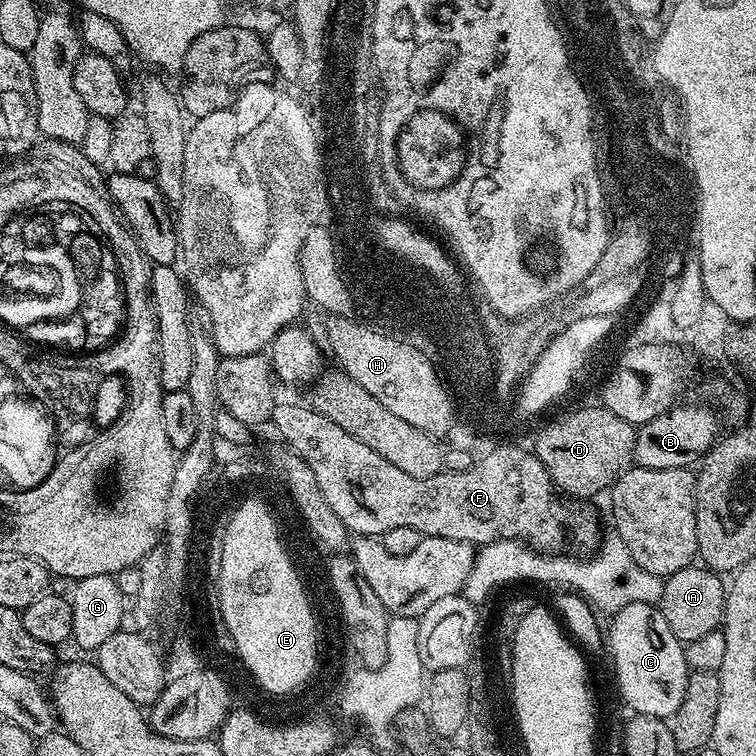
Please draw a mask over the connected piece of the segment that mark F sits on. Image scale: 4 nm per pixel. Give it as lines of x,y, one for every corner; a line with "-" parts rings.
277,403
276,409
272,411
270,421
271,427
276,427
276,432
281,436
283,443
291,448
293,452
298,453
306,462
306,466
310,466
310,470
314,470
314,478
318,482
318,490
322,490
322,498
326,498
326,502
330,502
330,510
334,510
334,514
338,514
338,518
342,518
342,522
347,526
349,533
358,536
375,536
382,538
386,534
386,530
395,530
398,526
410,526
410,530
418,530
421,536
437,536
438,538
454,538
458,542
466,542
473,546
483,546
492,544
496,540
519,540
528,542
531,536
541,536
544,540
553,540
554,543
564,543
569,553
584,554
589,550
595,549
598,544
598,537
601,535
600,528
596,525
596,516
588,508
583,508
583,503
566,502
570,504
559,504
556,501
558,497
557,489
549,479
544,479
544,472
540,470
540,464
532,457
525,456
524,452
516,451
513,448
506,448
503,451
492,453
492,456
484,460
479,468
474,468
472,472
467,472
463,476
439,476
439,479
428,480
427,483
416,483
410,475
404,471
398,470
398,466
390,466
390,462
386,462
386,458
382,458
382,454
374,454
374,450
370,450
370,446
366,446
366,442
358,442
358,438
354,438
350,434
346,434
346,430
342,430
342,426
334,426
334,422
330,422
330,418
326,418
322,414
318,414
311,406
304,408
300,404
284,404

